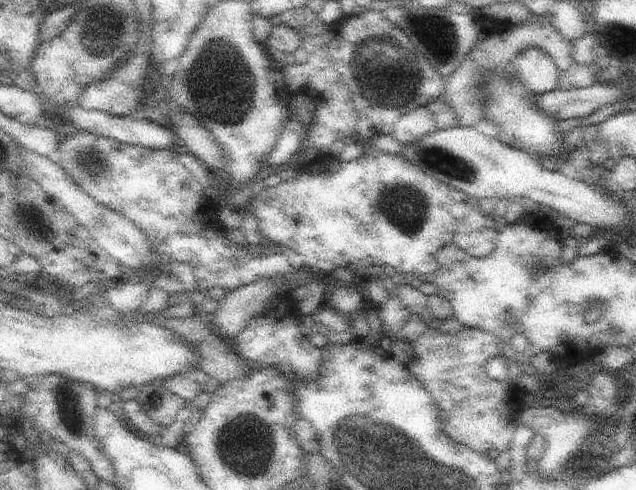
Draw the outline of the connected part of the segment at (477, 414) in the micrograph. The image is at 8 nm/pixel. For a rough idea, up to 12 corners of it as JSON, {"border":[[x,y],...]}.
{"border":[[434,328],[405,363],[443,430],[474,451],[509,451],[528,391],[520,363],[486,363],[498,334]]}

